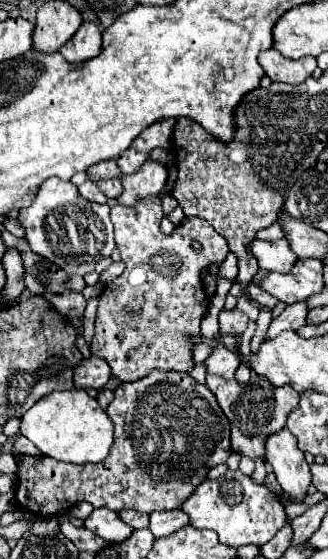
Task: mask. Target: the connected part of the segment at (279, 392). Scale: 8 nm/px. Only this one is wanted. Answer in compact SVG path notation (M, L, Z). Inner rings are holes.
M207 375L207 387L215 393L225 417L229 419L231 423L231 451L233 453L239 453L241 457L249 457L249 459L263 459L265 457L265 439L281 429L285 429L285 423L287 423L287 417L289 413L297 407L299 403L299 393L293 389L293 387L275 387L273 383L269 383L267 379L255 375L253 379L249 379L247 383L239 383L237 379L223 379L219 375Z

